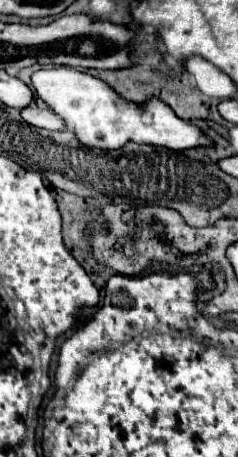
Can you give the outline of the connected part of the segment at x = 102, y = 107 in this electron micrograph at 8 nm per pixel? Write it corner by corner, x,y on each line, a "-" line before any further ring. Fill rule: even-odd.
63,66
63,68
39,70
33,74
33,88
37,96
67,122
69,130
73,130
85,146
113,150
129,140
137,144
153,144
171,150
213,146
211,138
205,132
201,132
193,122
185,122
177,118
175,112
161,100
153,98
143,106
127,102
119,98
119,94
111,90
103,80
73,68

